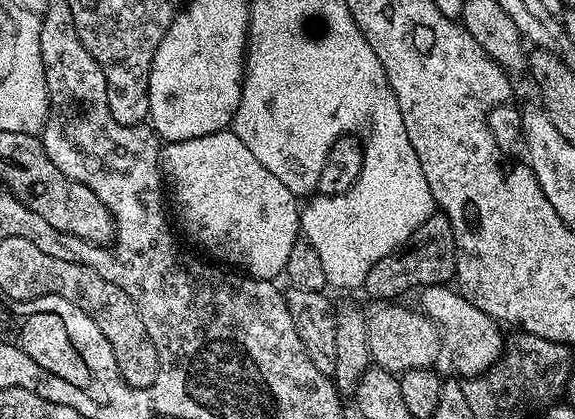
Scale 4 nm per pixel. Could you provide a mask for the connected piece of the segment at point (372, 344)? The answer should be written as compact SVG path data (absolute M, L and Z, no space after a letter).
M381 305L367 319L369 353L372 362L384 371L400 373L411 369L432 368L437 358L442 358L441 333L437 326L420 310L411 311L399 305Z

